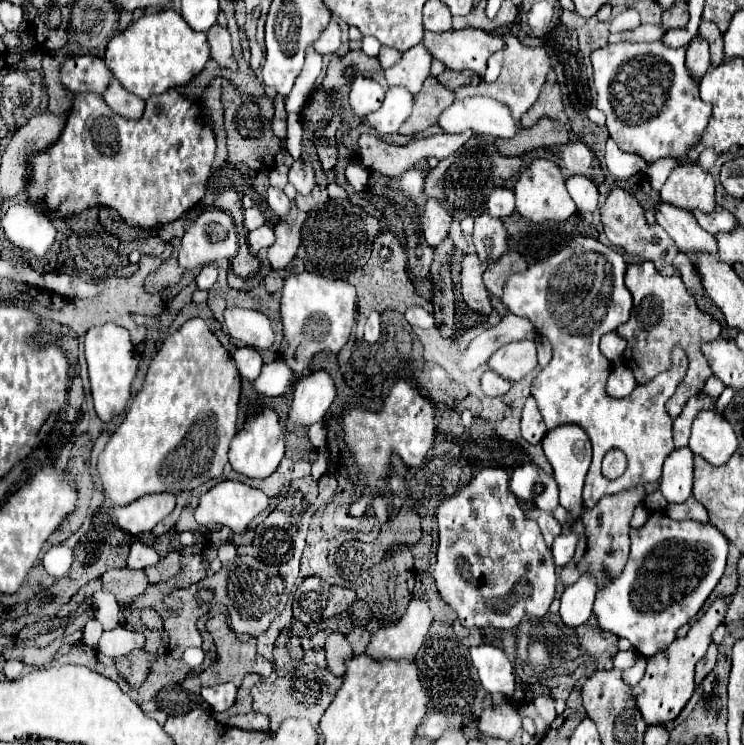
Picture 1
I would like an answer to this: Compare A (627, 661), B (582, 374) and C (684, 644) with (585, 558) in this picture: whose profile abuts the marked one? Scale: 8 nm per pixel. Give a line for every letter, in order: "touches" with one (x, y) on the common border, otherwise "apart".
A: apart
B: touches (621, 491)
C: apart

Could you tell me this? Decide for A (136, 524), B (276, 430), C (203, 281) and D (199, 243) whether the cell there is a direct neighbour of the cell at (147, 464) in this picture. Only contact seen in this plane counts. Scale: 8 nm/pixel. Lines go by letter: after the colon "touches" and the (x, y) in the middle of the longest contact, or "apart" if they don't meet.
A: touches (144, 496)
B: touches (230, 443)
C: apart
D: apart

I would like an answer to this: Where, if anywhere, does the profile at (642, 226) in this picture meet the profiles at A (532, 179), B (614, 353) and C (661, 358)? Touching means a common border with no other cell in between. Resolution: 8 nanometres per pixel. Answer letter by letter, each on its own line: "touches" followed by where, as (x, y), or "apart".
A: apart
B: apart
C: touches (651, 262)

